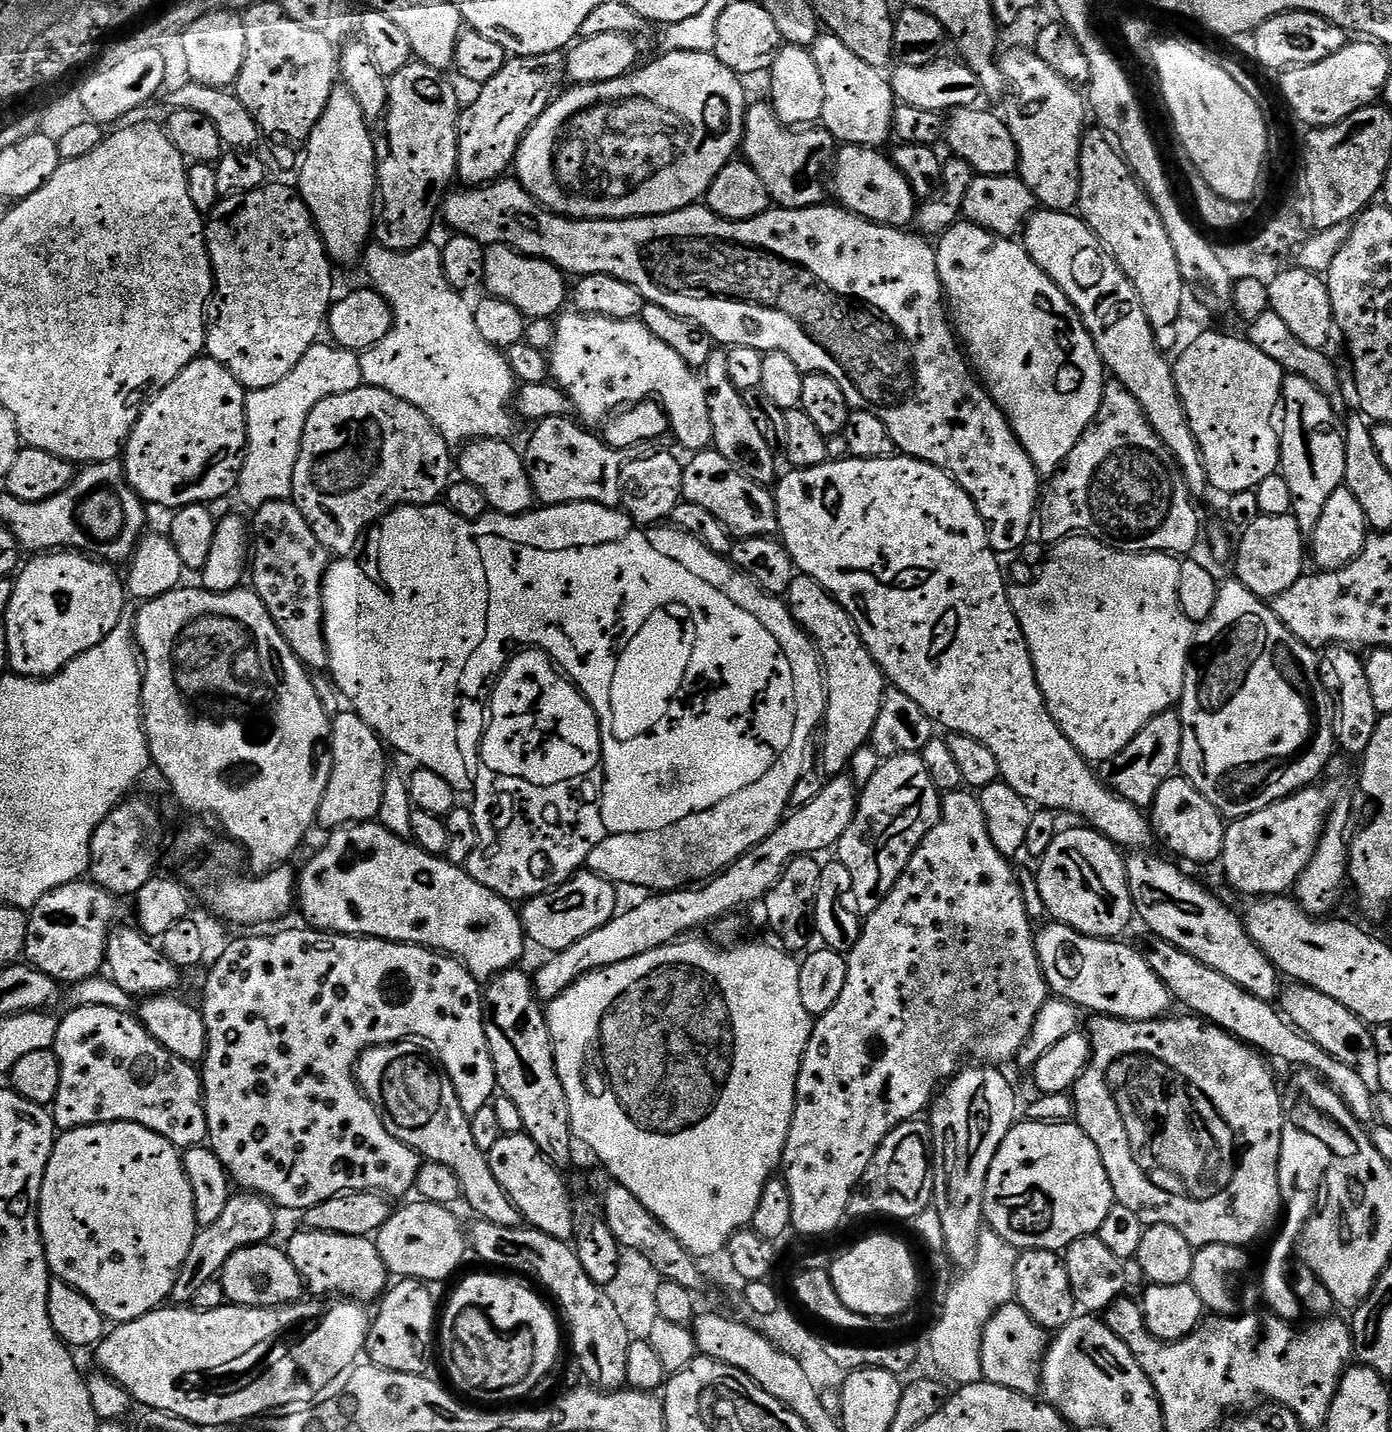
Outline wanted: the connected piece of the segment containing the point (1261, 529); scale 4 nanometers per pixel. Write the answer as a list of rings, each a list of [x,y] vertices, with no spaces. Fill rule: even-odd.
[[[1270,514],[1260,516],[1250,526],[1239,533],[1238,543],[1234,548],[1235,579],[1246,590],[1250,590],[1260,600],[1271,602],[1276,596],[1305,575],[1304,556],[1306,560],[1306,534],[1290,514]]]

